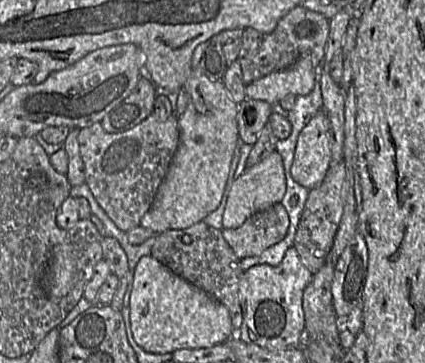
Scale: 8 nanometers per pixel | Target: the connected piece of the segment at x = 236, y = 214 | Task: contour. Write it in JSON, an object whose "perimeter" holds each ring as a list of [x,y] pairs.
{"perimeter":[[[274,150],[233,181],[226,197],[222,219],[223,227],[225,229],[238,228],[256,212],[280,203],[286,193],[286,182],[286,170],[282,156]]]}

